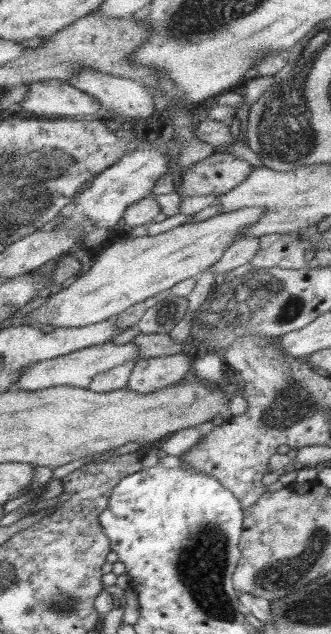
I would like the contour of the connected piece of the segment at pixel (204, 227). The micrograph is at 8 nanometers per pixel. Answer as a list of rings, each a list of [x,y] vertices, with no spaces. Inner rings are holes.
[[[244,207],[232,212],[218,213],[218,215],[204,221],[184,223],[155,236],[128,236],[121,241],[115,242],[109,248],[106,248],[104,252],[101,252],[100,256],[94,255],[94,265],[87,272],[79,274],[66,285],[54,289],[52,293],[46,296],[45,303],[42,303],[38,309],[28,311],[23,325],[36,327],[30,324],[31,320],[34,319],[40,324],[49,324],[55,328],[78,328],[116,317],[129,306],[156,296],[159,292],[171,289],[181,280],[196,277],[199,273],[208,269],[209,266],[216,264],[222,258],[224,251],[235,240],[242,237],[243,232],[253,222],[258,222],[264,216],[263,212],[265,210],[260,207]]]

